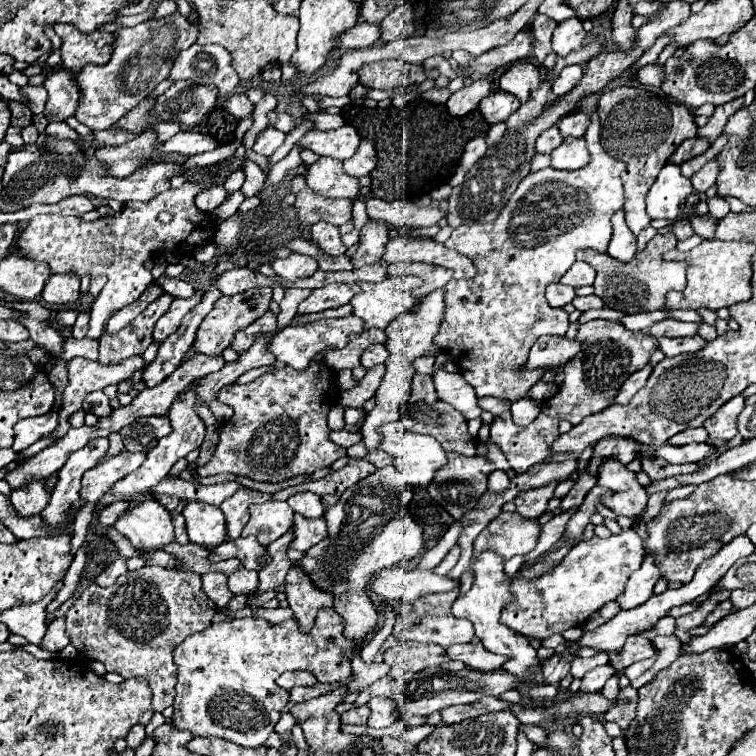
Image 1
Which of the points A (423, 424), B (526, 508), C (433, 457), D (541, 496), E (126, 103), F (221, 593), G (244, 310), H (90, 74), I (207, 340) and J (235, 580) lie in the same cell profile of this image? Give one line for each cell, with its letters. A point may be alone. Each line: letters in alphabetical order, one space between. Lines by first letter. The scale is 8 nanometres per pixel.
A
B D
C
E H
F
G I
J

